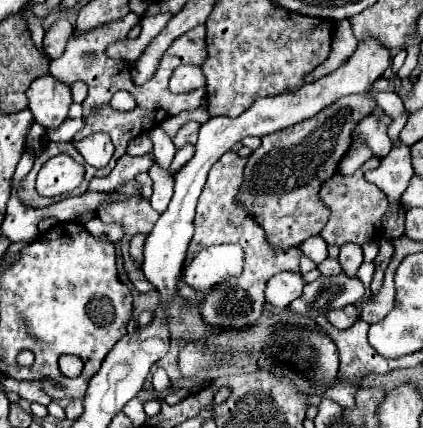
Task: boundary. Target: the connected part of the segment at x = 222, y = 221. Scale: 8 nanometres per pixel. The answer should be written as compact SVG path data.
M234 151L224 153L214 163L214 167L210 169L208 181L204 185L204 191L198 199L196 219L194 219L196 233L190 241L190 255L198 253L200 249L206 249L208 245L238 243L240 247L244 247L242 275L222 281L216 289L212 289L212 293L196 293L194 289L188 289L188 285L184 285L184 279L180 279L180 283L178 283L178 295L192 307L198 307L204 323L208 323L212 327L224 327L226 331L232 331L232 333L244 333L256 325L256 321L260 319L260 315L264 311L264 303L266 303L264 301L266 283L270 281L272 275L276 275L280 271L298 271L298 259L302 255L302 251L298 247L290 247L286 251L272 253L272 249L268 247L268 243L264 239L264 229L256 221L252 221L252 217L244 209L240 209L234 203L234 197L242 185L244 165L246 165L246 159L238 157Z

